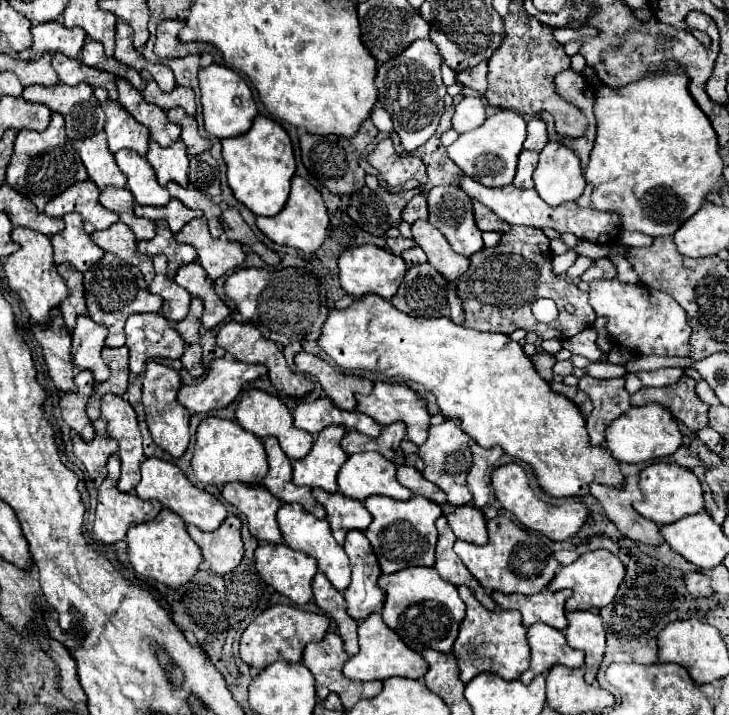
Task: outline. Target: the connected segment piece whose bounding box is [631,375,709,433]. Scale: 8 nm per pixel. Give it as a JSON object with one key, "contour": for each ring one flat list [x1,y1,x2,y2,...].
{"contour":[[683,375,681,381,675,385,659,387,659,389,641,389,631,397,633,407,659,403,671,411,675,419,681,419,689,431,699,431,701,427,707,427,707,411,709,405,703,403,695,393,695,381,687,375]]}

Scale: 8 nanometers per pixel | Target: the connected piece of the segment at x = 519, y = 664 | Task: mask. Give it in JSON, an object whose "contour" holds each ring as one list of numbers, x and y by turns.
{"contour":[[465,585,459,587,459,595,467,605,467,615,453,643,453,655,459,665,461,681,469,683,475,675,483,671,497,673,505,681,519,679,519,675,529,667,529,659,531,659,527,629,521,621,519,611,487,611,485,607,481,607,481,603,477,603,473,593]]}

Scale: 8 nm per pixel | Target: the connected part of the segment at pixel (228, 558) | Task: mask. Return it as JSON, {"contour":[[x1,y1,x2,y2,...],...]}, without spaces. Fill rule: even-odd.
{"contour":[[229,515,217,531,201,531,193,525,187,527,191,539,201,547,203,559,215,575,225,575,241,563,243,543,241,543,241,521]]}

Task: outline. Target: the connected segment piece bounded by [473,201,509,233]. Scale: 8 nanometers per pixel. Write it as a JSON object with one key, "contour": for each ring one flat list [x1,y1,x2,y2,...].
{"contour":[[475,201,475,203,473,203,473,211,475,223,477,223,477,227,479,227,481,231,495,231,495,233,505,233,505,231,509,231,509,223,503,221,503,219,499,219,493,211,489,211,483,204]]}

